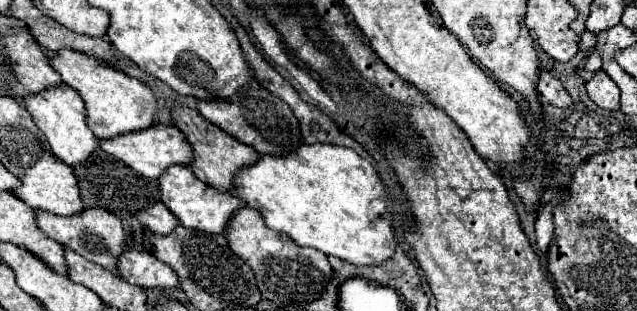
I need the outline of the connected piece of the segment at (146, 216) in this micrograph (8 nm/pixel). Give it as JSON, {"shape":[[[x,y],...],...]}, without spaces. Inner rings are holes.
{"shape":[[[157,202],[157,204],[151,204],[143,210],[139,210],[137,218],[143,226],[147,226],[155,234],[169,234],[179,224],[177,218],[167,210],[167,206],[163,202]]]}

